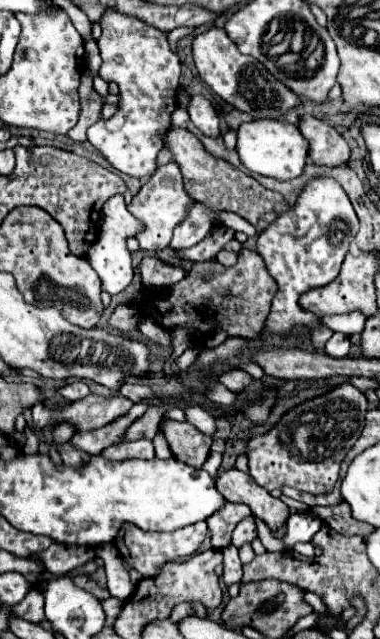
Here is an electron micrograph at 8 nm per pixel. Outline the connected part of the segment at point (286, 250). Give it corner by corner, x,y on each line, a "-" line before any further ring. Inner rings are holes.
316,178
304,188
296,206
282,212
270,228
258,236
258,254
264,258
268,272
278,284
266,320
270,330
286,334
292,326
320,326
314,314
302,312
298,298
310,288
330,284
340,274
340,266
354,234
358,234
358,218
346,192
332,178

